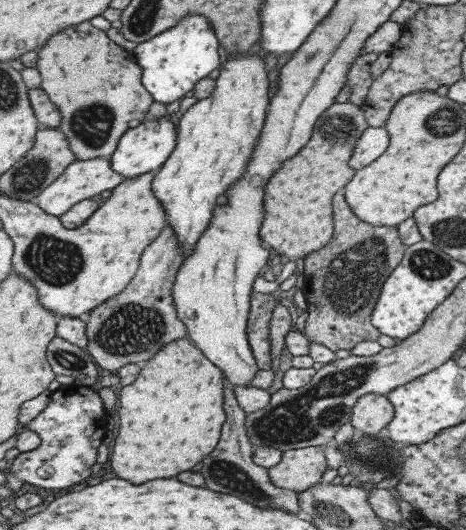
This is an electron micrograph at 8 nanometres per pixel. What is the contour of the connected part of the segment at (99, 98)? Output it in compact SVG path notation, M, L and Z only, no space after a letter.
M80 23L76 27L66 27L56 37L52 37L38 51L38 71L41 88L49 95L52 103L60 110L61 122L57 127L69 141L76 160L107 158L117 148L119 139L126 133L130 121L143 121L152 105L152 94L141 82L142 70L132 52L118 46L102 31L90 23Z

